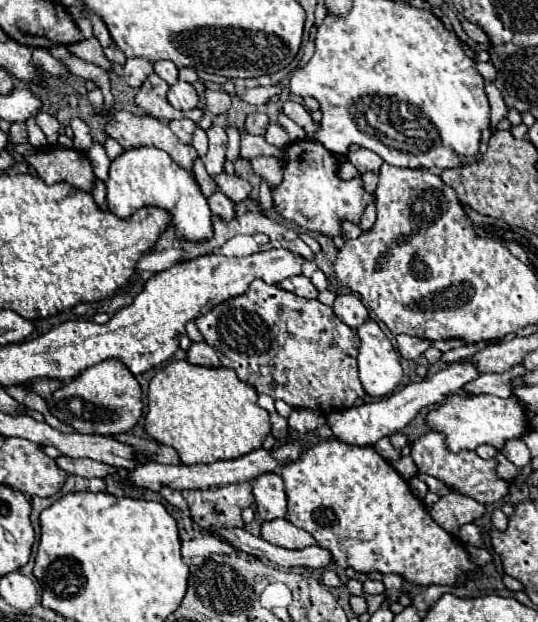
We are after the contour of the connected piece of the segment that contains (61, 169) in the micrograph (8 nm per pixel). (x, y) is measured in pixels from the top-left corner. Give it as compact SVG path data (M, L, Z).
M53 147L43 153L27 155L25 159L47 185L65 181L85 193L93 191L95 175L93 175L91 163L87 155L77 149Z

